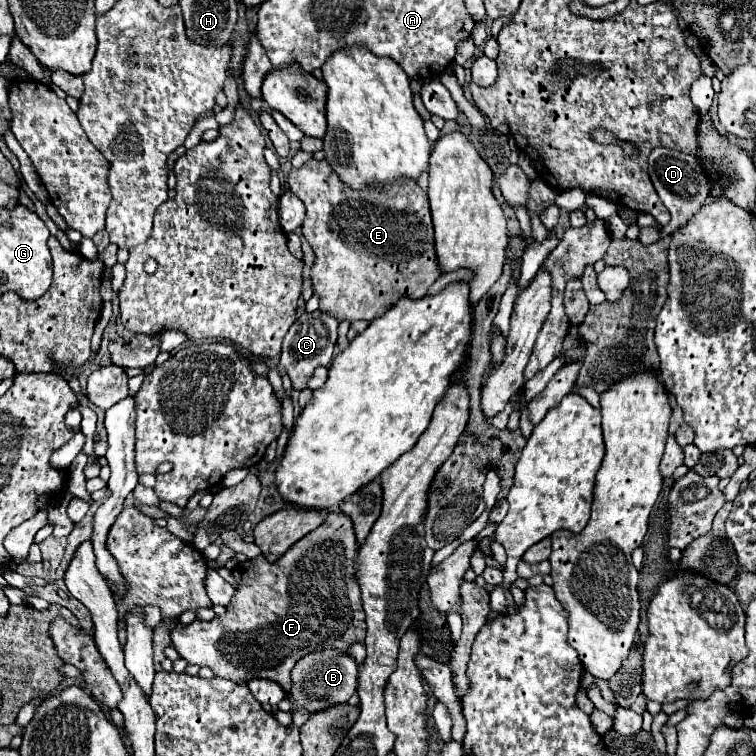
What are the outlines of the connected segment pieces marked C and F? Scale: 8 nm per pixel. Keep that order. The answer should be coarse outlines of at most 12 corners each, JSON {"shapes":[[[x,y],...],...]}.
{"shapes":[[[303,313],[287,331],[279,365],[297,391],[331,363],[337,319]],[[329,513],[235,565],[225,615],[171,629],[217,677],[289,691],[301,655],[365,641],[357,539]]]}

